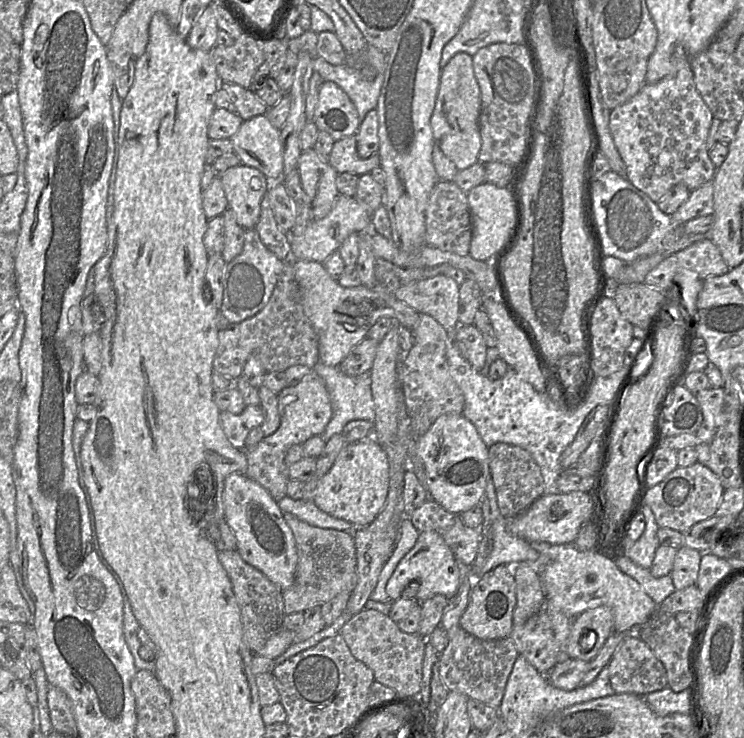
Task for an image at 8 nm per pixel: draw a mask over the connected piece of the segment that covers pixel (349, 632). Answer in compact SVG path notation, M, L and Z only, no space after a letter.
M362 610L339 631L352 655L368 666L375 681L394 689L398 695L417 696L421 690L426 638L402 632L397 623L376 610Z

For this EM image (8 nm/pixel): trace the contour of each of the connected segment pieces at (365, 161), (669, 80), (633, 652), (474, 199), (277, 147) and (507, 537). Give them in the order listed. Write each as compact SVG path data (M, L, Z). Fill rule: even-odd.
M355 134L335 140L327 161L338 173L350 172L358 176L380 166L377 154L367 158L359 156Z
M675 48L671 55L671 72L662 80L648 84L645 83L641 90L630 100L621 106L611 110L609 127L615 143L615 146L626 165L626 178L639 190L647 194L654 202L658 203L666 193L676 184L684 184L689 191L693 191L701 185L711 181L715 175L716 167L709 157L709 150L707 149L707 138L710 126L714 116L697 91L694 75L691 68L691 58L681 48Z
M627 636L609 663L611 686L617 694L645 696L668 687L663 663L638 637Z
M484 182L467 192L467 200L472 217L469 255L476 260L489 261L505 243L514 226L515 210L511 194L506 187Z
M265 115L244 120L229 139L242 164L258 169L271 182L281 180L284 158L280 129L274 127Z
M500 514L491 525L492 550L479 569L474 568L474 562L470 566L475 576L483 575L499 565L516 565L539 559L539 552L528 541L508 532L507 522Z

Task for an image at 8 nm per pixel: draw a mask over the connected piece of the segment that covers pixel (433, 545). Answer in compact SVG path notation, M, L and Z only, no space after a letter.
M437 531L420 533L414 547L402 558L386 585L386 593L392 601L416 599L420 603L436 596L451 598L461 582L461 570L452 551Z

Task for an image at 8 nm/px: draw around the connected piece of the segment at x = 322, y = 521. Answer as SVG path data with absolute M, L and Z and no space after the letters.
M284 497L277 501L277 505L283 514L290 513L312 526L336 531L353 532L354 526L351 523L334 518L323 512L315 505L313 500Z

